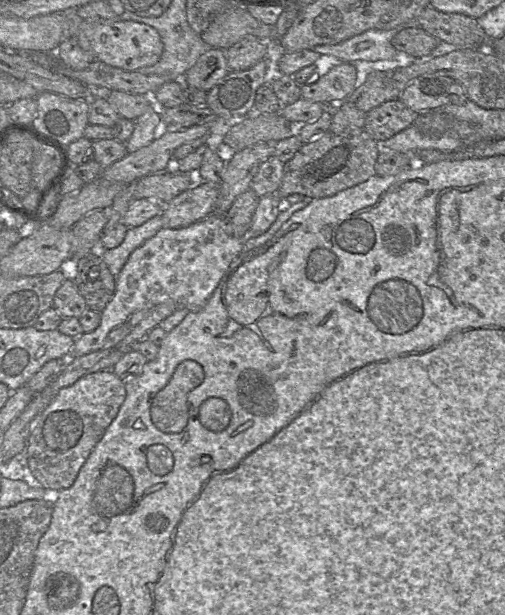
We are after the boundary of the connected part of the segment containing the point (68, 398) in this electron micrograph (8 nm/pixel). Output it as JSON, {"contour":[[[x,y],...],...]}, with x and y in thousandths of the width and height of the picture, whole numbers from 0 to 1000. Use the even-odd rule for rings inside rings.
{"contour":[[[222,602],[172,608],[115,637],[61,688],[51,722],[57,761],[85,793],[123,798],[145,789],[164,754],[230,678],[248,646],[248,624]]]}

